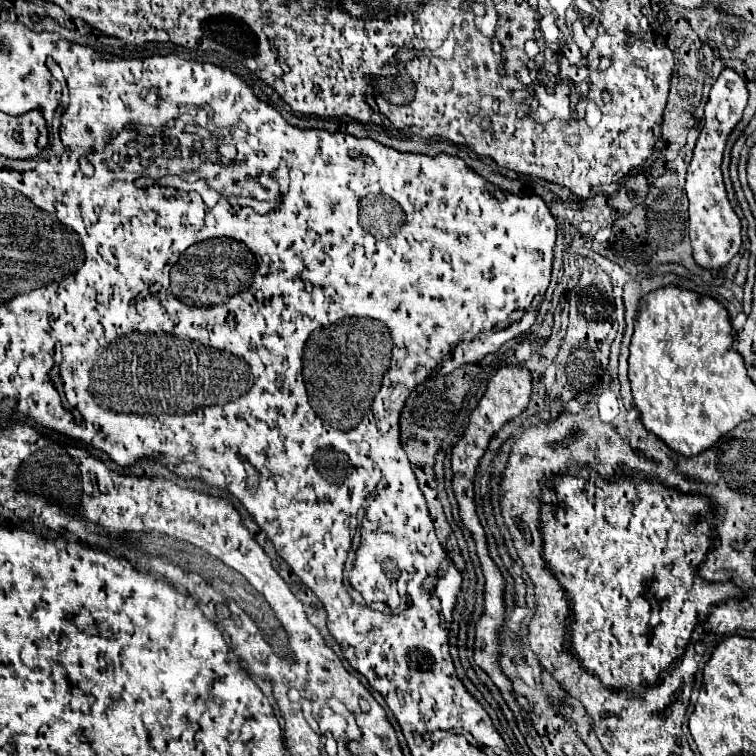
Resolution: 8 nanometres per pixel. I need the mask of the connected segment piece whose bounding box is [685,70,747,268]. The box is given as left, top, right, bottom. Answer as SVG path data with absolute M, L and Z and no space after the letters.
M723 70L709 92L709 100L705 104L705 124L701 128L693 160L689 164L685 184L685 192L689 198L689 236L693 244L693 258L703 268L721 268L729 264L729 260L741 248L741 222L727 200L725 184L721 178L721 158L727 136L741 120L745 104L745 80L733 70Z

